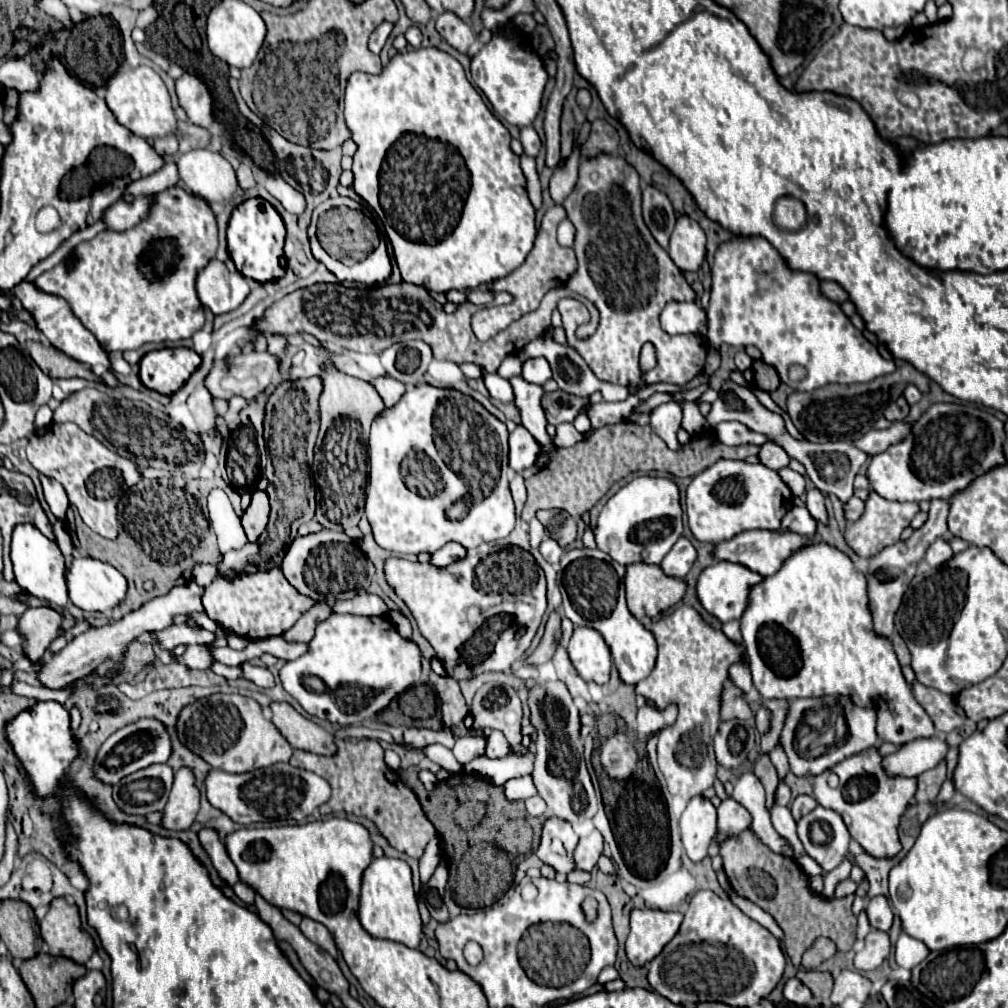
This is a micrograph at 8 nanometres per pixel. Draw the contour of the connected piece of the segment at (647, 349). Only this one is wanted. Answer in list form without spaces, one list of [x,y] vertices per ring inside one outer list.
[[[644,344],[642,354],[640,354],[640,370],[642,370],[642,372],[648,372],[652,360],[656,360],[656,356],[654,356],[654,346],[652,346],[652,344]]]

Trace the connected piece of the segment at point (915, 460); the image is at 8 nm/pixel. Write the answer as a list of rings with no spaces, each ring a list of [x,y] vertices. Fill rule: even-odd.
[[[934,404],[920,416],[914,432],[904,442],[872,458],[866,476],[870,486],[886,500],[920,502],[950,498],[976,476],[1004,462],[1004,438],[1004,424],[984,408],[970,404]]]

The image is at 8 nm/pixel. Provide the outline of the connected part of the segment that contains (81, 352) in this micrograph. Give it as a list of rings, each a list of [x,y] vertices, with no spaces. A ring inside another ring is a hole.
[[[20,282],[12,292],[18,296],[18,300],[22,302],[22,306],[36,318],[38,328],[50,338],[52,346],[56,346],[58,350],[66,352],[70,358],[74,358],[78,362],[84,360],[84,362],[90,362],[90,364],[102,364],[108,370],[112,368],[108,352],[102,350],[102,346],[98,344],[98,340],[78,322],[78,318],[70,310],[70,306],[62,298],[46,294],[46,292],[38,290],[34,284],[28,284],[28,282]]]

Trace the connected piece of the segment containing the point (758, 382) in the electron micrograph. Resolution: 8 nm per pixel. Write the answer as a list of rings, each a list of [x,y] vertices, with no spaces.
[[[756,360],[756,362],[752,364],[750,374],[752,374],[752,382],[754,382],[754,386],[760,388],[760,390],[772,392],[772,390],[776,390],[778,384],[780,384],[778,372],[776,372],[772,366],[764,364],[762,360]]]

